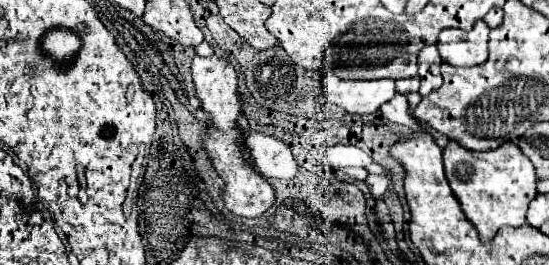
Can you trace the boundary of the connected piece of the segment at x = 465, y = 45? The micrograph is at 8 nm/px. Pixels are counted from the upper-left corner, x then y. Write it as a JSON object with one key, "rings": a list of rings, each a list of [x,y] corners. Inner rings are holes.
{"rings":[[[476,21],[472,31],[444,29],[438,37],[438,51],[444,63],[456,67],[480,65],[488,59],[488,33],[490,27],[484,21]]]}

